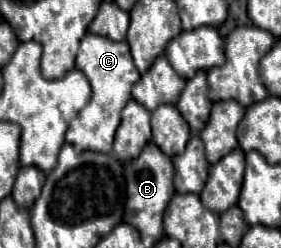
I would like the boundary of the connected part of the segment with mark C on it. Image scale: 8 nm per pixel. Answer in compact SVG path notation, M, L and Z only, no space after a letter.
M87 33L81 41L79 55L75 67L85 73L91 83L93 95L89 105L71 121L65 141L71 143L77 151L95 151L95 153L111 153L115 131L119 127L119 113L125 103L131 99L131 87L139 81L139 71L131 59L129 45L125 41L111 41L101 35Z

